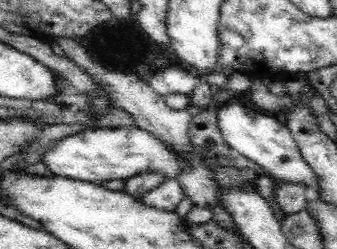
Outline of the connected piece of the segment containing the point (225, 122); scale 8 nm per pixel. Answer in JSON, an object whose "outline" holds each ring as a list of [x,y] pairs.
{"outline":[[[228,102],[221,104],[216,113],[217,127],[225,143],[233,150],[237,150],[239,154],[265,168],[265,174],[276,184],[303,183],[311,190],[312,195],[319,194],[319,180],[301,157],[297,143],[281,117],[265,115],[251,110],[250,107]]]}

